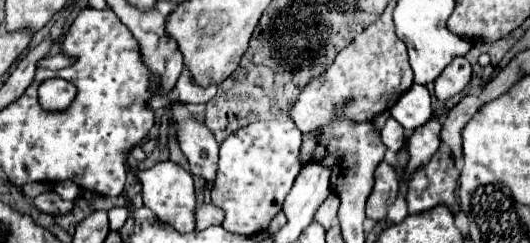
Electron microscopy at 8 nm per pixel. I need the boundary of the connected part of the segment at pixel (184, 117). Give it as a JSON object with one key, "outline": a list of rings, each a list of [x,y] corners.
{"outline":[[[181,103],[171,105],[171,113],[177,125],[181,151],[189,159],[191,173],[213,183],[217,175],[217,151],[219,151],[213,133],[203,123],[199,123]]]}

